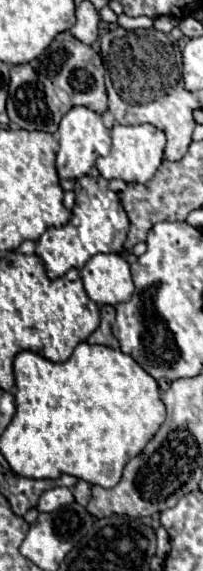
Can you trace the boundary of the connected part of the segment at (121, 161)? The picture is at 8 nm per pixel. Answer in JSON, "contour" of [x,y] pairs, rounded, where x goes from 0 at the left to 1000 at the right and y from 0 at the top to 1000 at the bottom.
{"contour":[[[567,215],[547,222],[547,268],[527,275],[478,278],[478,296],[498,310],[537,313],[606,313],[616,320],[724,320],[793,289],[803,257],[813,257],[813,233],[754,219],[675,219],[616,222]]]}

